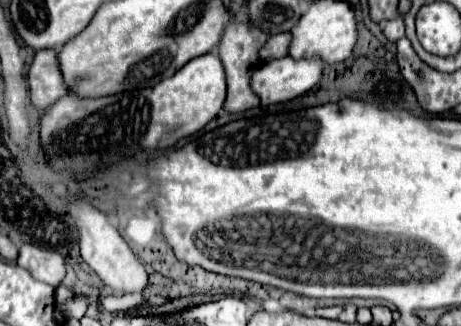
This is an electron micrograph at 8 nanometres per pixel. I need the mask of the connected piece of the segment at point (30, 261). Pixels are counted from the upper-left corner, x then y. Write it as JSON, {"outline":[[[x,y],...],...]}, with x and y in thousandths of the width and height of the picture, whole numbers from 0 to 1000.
{"outline":[[[54,745],[41,758],[37,813],[54,819],[76,856],[124,880],[141,850],[141,801],[124,770],[98,770],[80,752]]]}

